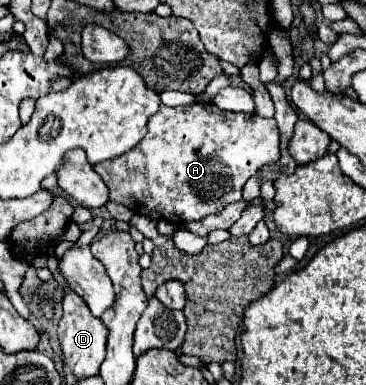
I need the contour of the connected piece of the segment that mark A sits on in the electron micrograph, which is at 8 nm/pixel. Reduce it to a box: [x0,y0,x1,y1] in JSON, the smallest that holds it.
[93,103,279,223]

